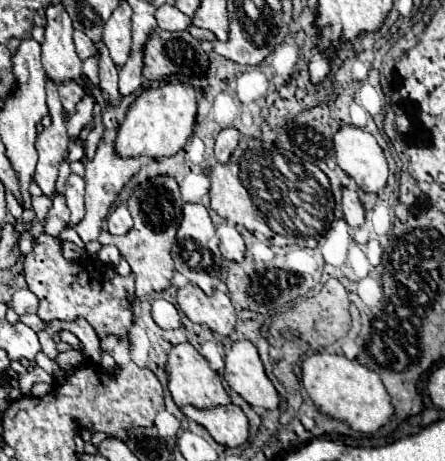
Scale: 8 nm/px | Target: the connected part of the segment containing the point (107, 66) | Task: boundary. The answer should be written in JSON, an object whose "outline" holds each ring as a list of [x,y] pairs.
{"outline":[[[97,41],[93,45],[95,45],[95,53],[99,55],[99,81],[101,81],[101,89],[103,89],[103,93],[109,95],[111,105],[115,105],[121,99],[121,95],[117,91],[117,67],[111,61],[109,51],[107,51],[103,41]]]}

